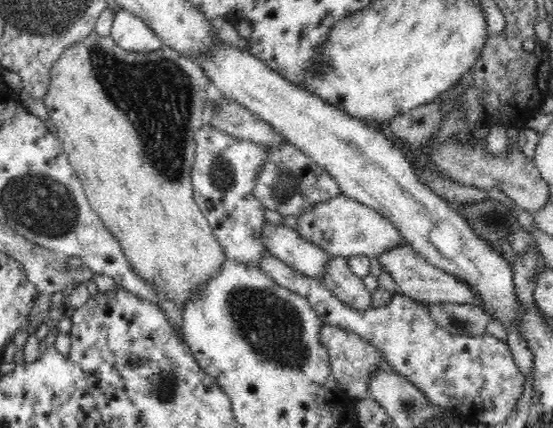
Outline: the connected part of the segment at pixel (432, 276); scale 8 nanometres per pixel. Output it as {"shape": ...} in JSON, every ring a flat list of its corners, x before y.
{"shape":[[409,244,393,246,391,250,385,250,378,258,383,270,387,270,393,276,393,280,398,286,398,292,412,298,415,302,422,304,442,302,472,304,483,309,483,301,479,299,479,295,473,291,473,287,469,283,457,279,457,276,453,274,445,273,445,270,432,266]]}

